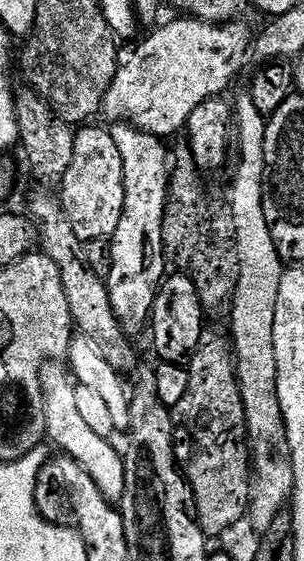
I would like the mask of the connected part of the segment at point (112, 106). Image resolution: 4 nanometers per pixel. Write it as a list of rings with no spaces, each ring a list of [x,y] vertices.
[[[181,16],[177,19],[179,19],[178,22],[169,22],[166,24],[166,26],[164,26],[164,24],[158,25],[156,29],[150,33],[154,34],[151,35],[150,38],[147,39],[146,42],[143,43],[142,46],[139,47],[138,50],[126,60],[126,62],[124,59],[123,64],[118,65],[115,80],[111,84],[111,88],[105,97],[105,105],[103,107],[104,117],[107,116],[109,118],[117,118],[113,120],[128,119],[128,121],[132,123],[132,125],[136,126],[137,129],[145,130],[148,132],[148,134],[155,134],[162,140],[169,140],[169,137],[171,137],[172,134],[177,134],[180,132],[180,130],[182,133],[182,131],[186,129],[188,118],[191,116],[192,112],[194,112],[195,108],[199,106],[199,104],[203,104],[203,102],[207,101],[209,98],[215,98],[226,93],[224,90],[232,84],[233,77],[235,77],[236,74],[241,70],[241,66],[239,63],[237,63],[237,61],[239,61],[244,54],[248,55],[251,50],[251,34],[249,38],[249,30],[244,26],[246,23],[240,20],[226,22],[224,25],[213,25],[210,22],[203,22],[198,18],[190,16]]]

